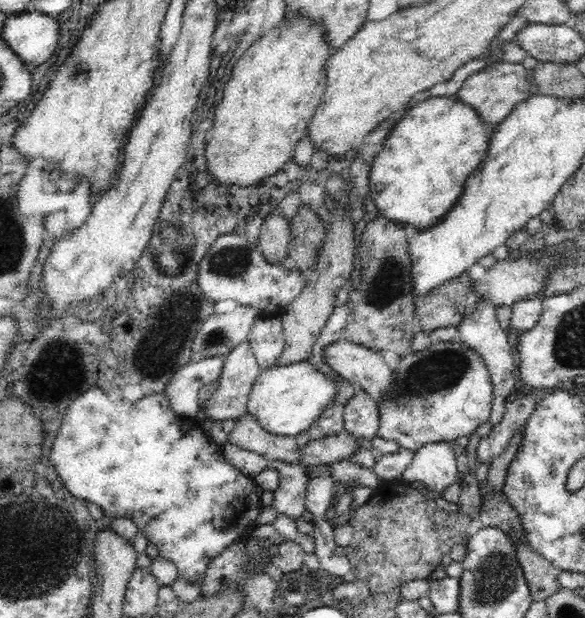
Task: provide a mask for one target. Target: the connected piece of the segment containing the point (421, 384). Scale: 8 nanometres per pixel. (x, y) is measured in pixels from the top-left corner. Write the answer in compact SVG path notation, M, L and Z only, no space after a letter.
M459 340L433 342L422 352L410 352L402 356L394 370L394 381L389 388L390 396L379 404L379 429L376 436L382 440L397 442L400 448L416 452L420 447L438 441L449 441L473 434L491 416L494 385L486 369L484 359Z

